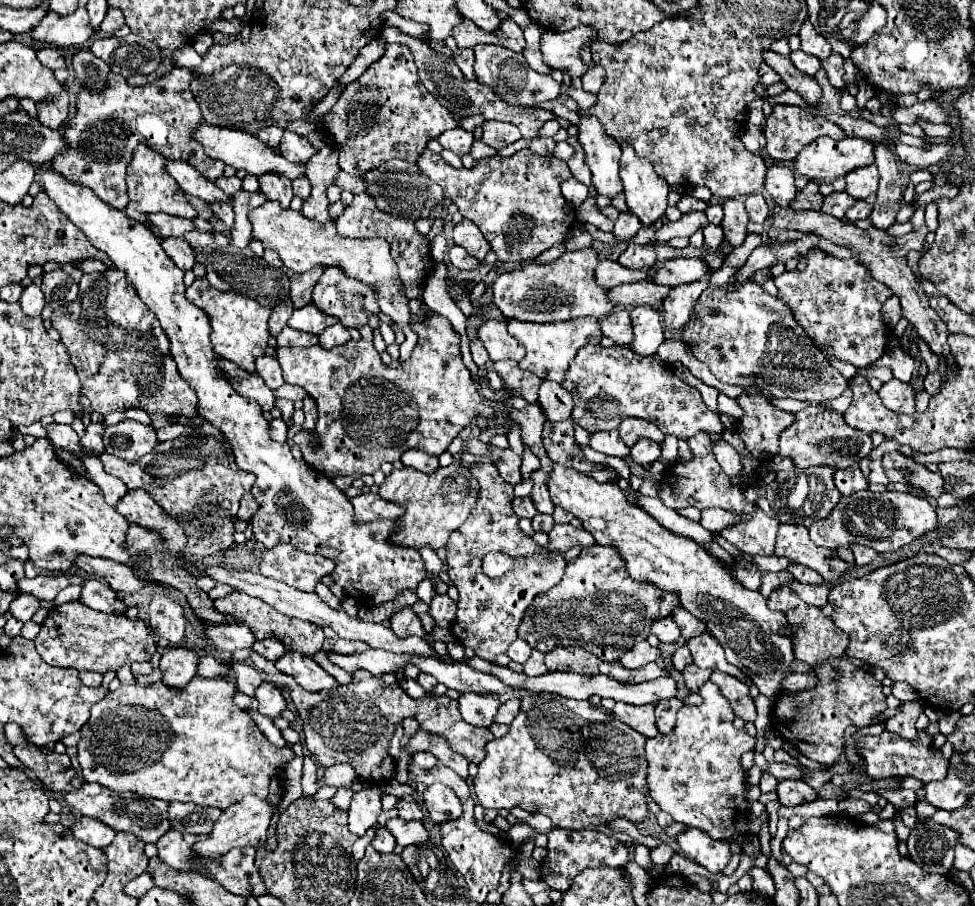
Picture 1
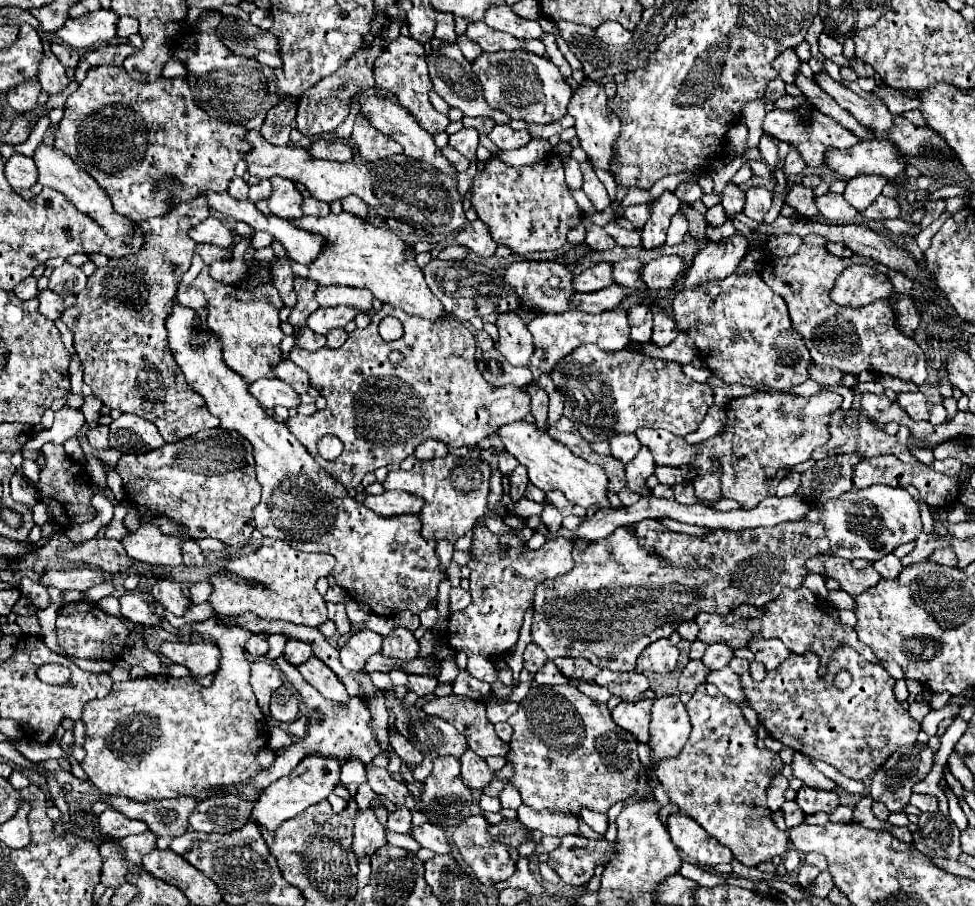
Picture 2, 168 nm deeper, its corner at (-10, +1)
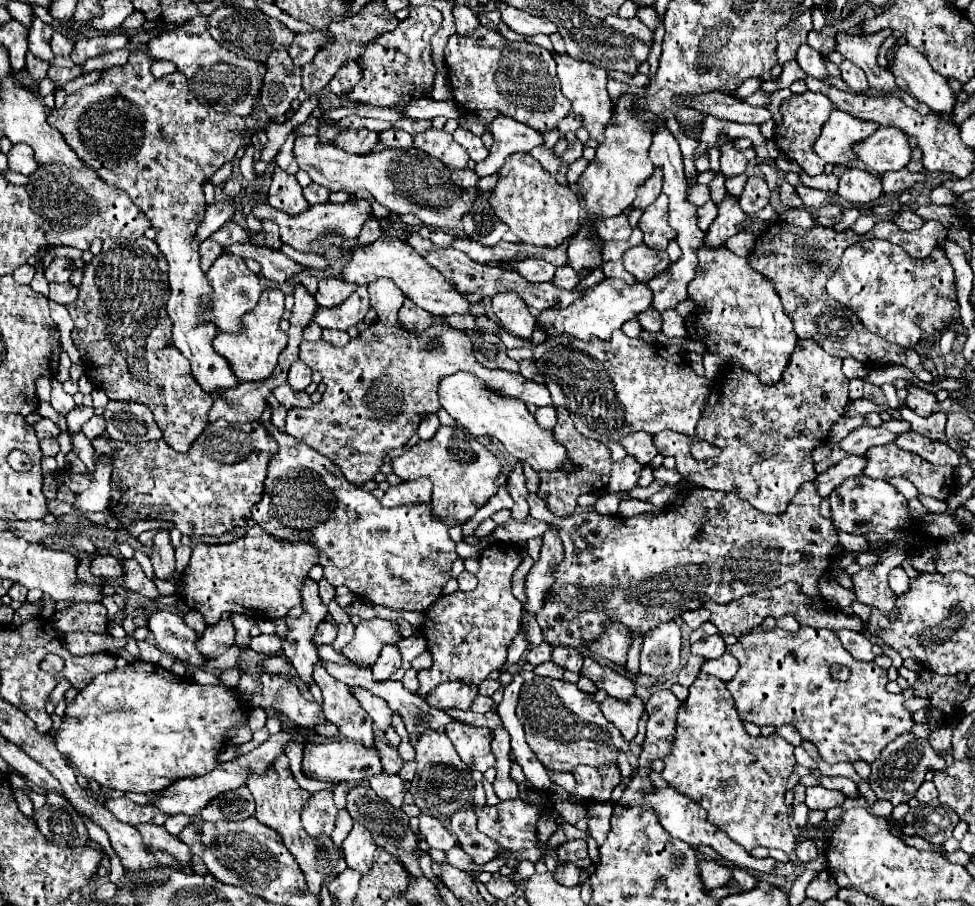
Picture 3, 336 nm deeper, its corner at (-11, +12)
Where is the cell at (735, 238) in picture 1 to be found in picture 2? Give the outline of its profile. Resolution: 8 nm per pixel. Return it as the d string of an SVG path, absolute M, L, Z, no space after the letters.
M729 183L725 189L723 189L723 203L721 203L729 215L729 219L735 215L735 213L741 213L743 207L745 207L745 193L735 187L733 183Z

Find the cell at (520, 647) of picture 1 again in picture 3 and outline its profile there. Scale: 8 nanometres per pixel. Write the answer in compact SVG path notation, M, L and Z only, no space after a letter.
M542 642L540 646L534 646L534 648L526 654L526 660L528 660L530 664L538 666L538 664L542 664L542 662L548 662L550 656L552 656L552 646L546 644L546 642Z

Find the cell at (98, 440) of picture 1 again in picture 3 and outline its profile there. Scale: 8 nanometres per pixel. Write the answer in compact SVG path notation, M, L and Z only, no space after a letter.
M92 416L84 426L82 426L82 434L86 438L96 438L102 436L102 432L106 430L106 420L102 416Z

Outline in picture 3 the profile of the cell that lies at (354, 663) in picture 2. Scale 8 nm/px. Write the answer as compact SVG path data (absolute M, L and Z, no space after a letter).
M380 618L362 620L356 626L354 640L342 650L342 654L358 666L372 666L374 660L380 656L382 646L396 644L398 640L402 640L402 634L396 622Z

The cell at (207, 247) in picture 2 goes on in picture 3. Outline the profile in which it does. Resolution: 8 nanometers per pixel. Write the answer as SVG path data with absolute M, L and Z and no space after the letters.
M250 242L232 244L226 252L242 256L242 258L254 258L262 266L262 274L270 282L276 282L276 284L284 284L284 282L292 280L296 274L302 274L308 270L306 266L284 256L280 250L272 250L272 248L264 248L264 246L252 246Z

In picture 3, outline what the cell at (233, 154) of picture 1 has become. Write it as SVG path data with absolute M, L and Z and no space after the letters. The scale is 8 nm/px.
M300 136L294 142L293 152L300 170L308 172L312 182L322 184L330 192L354 194L356 190L366 190L390 212L410 212L428 228L454 230L462 216L470 212L474 200L480 196L480 178L474 170L450 170L440 160L428 156L426 152L418 152L416 148L382 148L378 152L358 156L330 144L324 146L316 136Z

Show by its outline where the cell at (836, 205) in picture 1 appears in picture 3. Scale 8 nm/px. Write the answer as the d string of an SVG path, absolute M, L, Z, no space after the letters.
M802 184L796 186L796 194L800 196L802 204L808 206L808 208L820 208L824 204L830 204L832 198L836 198L836 194L830 194L830 192L820 192L820 190L814 190L814 188L806 188Z

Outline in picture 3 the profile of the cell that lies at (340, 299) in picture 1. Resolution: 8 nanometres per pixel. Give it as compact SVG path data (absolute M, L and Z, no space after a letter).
M320 278L318 280L318 292L316 292L316 302L322 308L334 308L342 304L358 286L350 284L346 280L338 278Z

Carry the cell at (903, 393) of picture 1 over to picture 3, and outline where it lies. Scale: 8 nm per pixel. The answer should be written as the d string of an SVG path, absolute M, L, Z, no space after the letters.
M908 388L908 398L906 404L910 410L914 410L918 416L930 416L938 406L936 406L936 396L932 392L926 392L922 388Z

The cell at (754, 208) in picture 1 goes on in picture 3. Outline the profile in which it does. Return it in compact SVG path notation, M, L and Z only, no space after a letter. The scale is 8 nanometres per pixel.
M758 176L748 178L740 194L740 208L746 214L752 214L752 212L760 212L768 202L770 202L770 190L766 186L766 180Z

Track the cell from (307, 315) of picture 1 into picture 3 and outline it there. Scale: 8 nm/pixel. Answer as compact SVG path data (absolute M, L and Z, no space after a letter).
M360 286L340 306L336 306L336 308L318 308L318 312L314 316L314 322L322 328L348 330L352 326L358 326L364 320L368 310L370 310L368 290L366 290L366 286Z

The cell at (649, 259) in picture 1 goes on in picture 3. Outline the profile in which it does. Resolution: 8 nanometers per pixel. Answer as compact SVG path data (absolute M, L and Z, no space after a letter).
M616 260L616 262L604 262L602 264L602 272L606 278L622 278L626 284L634 284L634 276L630 276L624 266L622 266L622 260Z

